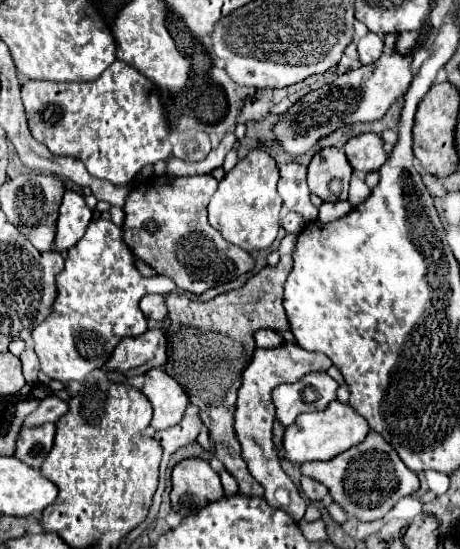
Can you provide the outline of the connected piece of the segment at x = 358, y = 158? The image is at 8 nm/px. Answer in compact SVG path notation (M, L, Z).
M361 133L357 137L351 137L345 145L345 155L347 155L351 167L359 173L379 171L379 167L387 159L383 141L375 133Z

